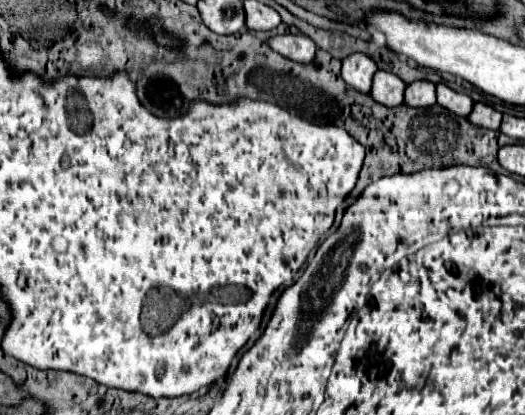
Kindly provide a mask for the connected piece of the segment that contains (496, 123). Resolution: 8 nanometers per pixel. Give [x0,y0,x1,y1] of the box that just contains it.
[468,102,502,130]

